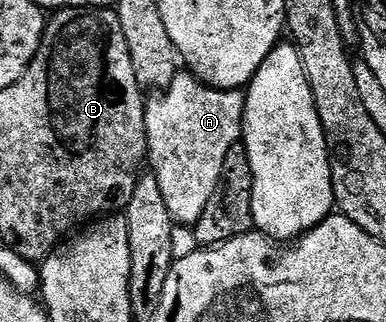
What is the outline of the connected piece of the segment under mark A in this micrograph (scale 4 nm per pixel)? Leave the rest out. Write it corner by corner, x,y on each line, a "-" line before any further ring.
191,74
176,76
171,88
147,97
144,121
148,131
150,168
152,164
151,171
158,186
162,186
162,198
166,198
166,210
170,210
172,219
177,225
196,225
202,218
210,198
214,198
220,181
224,179
226,158
230,150
242,140
245,101
243,91
210,88
206,84
201,84

